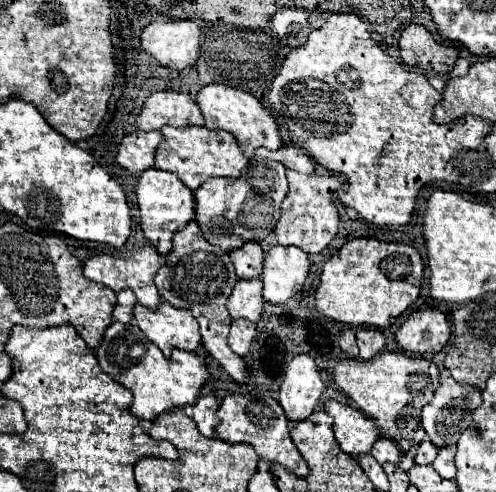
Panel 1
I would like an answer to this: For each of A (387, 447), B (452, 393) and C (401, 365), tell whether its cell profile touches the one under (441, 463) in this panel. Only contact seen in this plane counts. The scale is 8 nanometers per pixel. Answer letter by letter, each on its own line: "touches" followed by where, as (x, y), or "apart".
A: apart
B: touches (446, 445)
C: apart

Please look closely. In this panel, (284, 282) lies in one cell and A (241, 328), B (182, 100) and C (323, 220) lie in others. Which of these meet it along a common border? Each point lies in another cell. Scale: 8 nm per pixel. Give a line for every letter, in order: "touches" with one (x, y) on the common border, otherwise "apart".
A: apart
B: apart
C: touches (294, 246)

